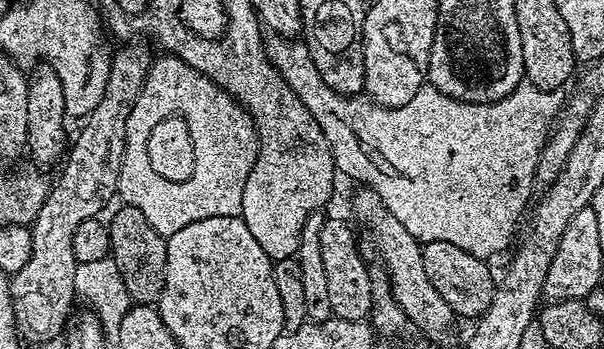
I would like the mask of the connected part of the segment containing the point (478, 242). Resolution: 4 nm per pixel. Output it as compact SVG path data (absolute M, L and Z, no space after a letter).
M271 34L265 40L265 44L268 57L274 62L276 70L282 74L284 81L288 81L288 85L298 94L300 101L304 101L308 113L312 113L312 117L316 117L316 125L320 125L324 137L328 137L328 145L332 149L335 168L341 174L343 171L348 178L362 183L358 185L365 185L369 190L375 191L378 195L378 200L388 209L388 213L392 213L392 217L396 217L396 221L400 221L400 225L404 225L404 229L408 229L408 233L412 233L412 237L416 237L419 243L452 241L452 245L464 249L464 253L472 253L472 257L490 261L493 260L492 257L497 251L504 250L513 241L514 226L521 221L522 214L524 214L523 219L527 214L526 202L530 199L530 190L535 190L536 187L534 181L536 161L540 157L542 147L546 144L546 138L550 135L558 114L562 111L564 95L561 90L545 91L536 85L523 81L518 84L518 88L513 93L500 101L469 103L468 101L460 101L459 99L448 97L444 93L437 91L436 88L427 85L420 89L420 93L416 93L416 97L412 97L412 101L408 101L408 105L385 107L384 105L375 103L369 97L341 95L328 85L324 85L324 77L320 77L320 69L316 69L316 61L312 61L310 51L306 47L305 42L299 41L294 37Z

